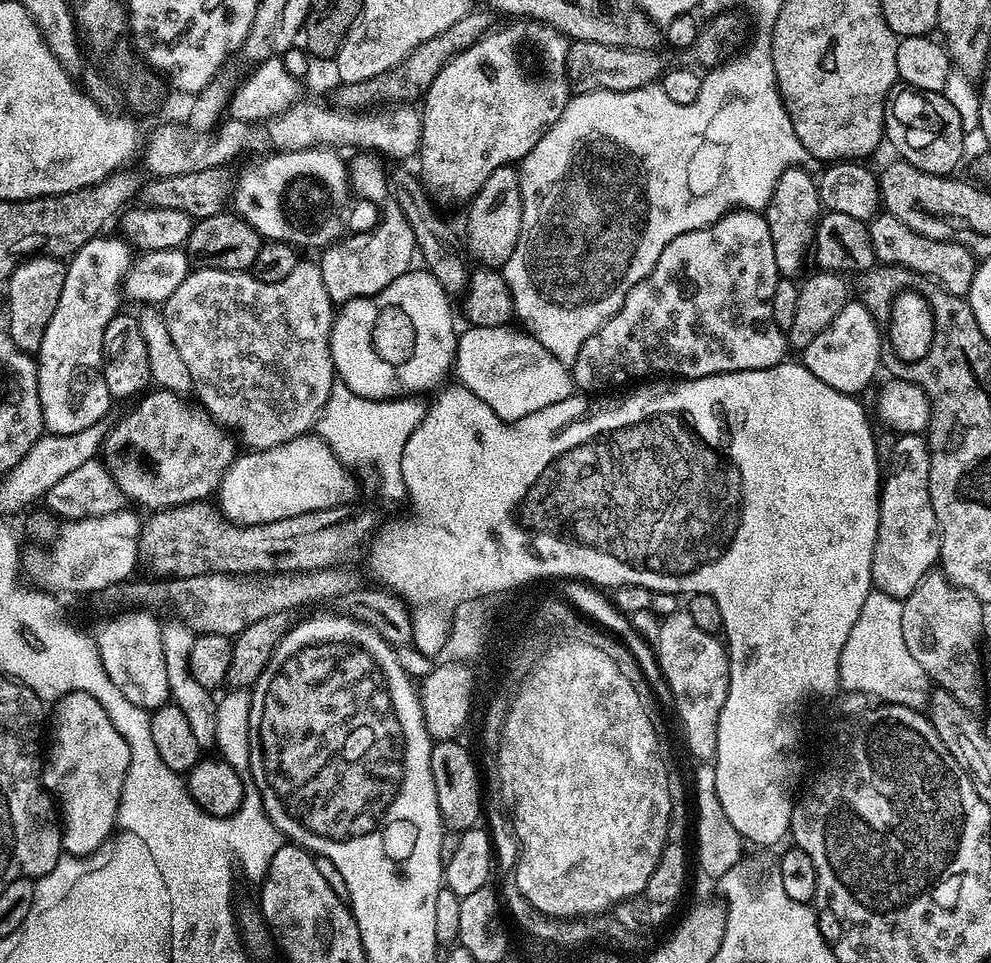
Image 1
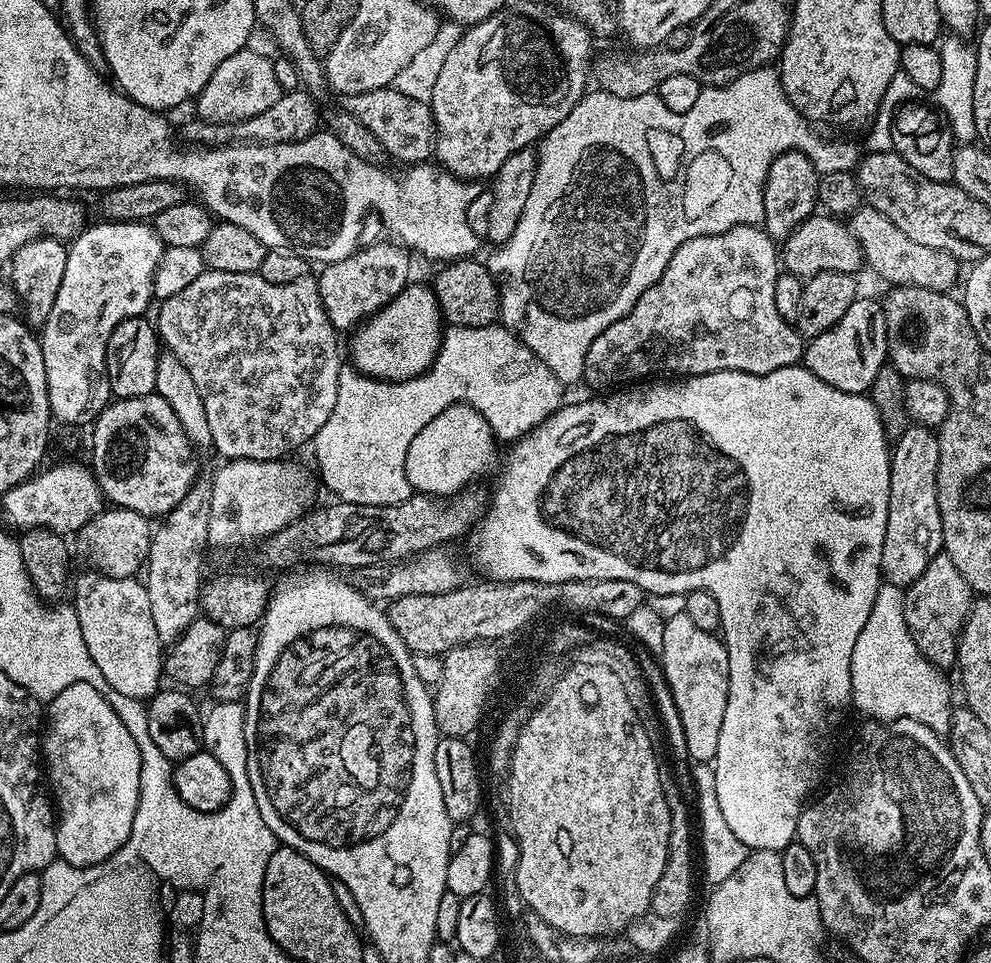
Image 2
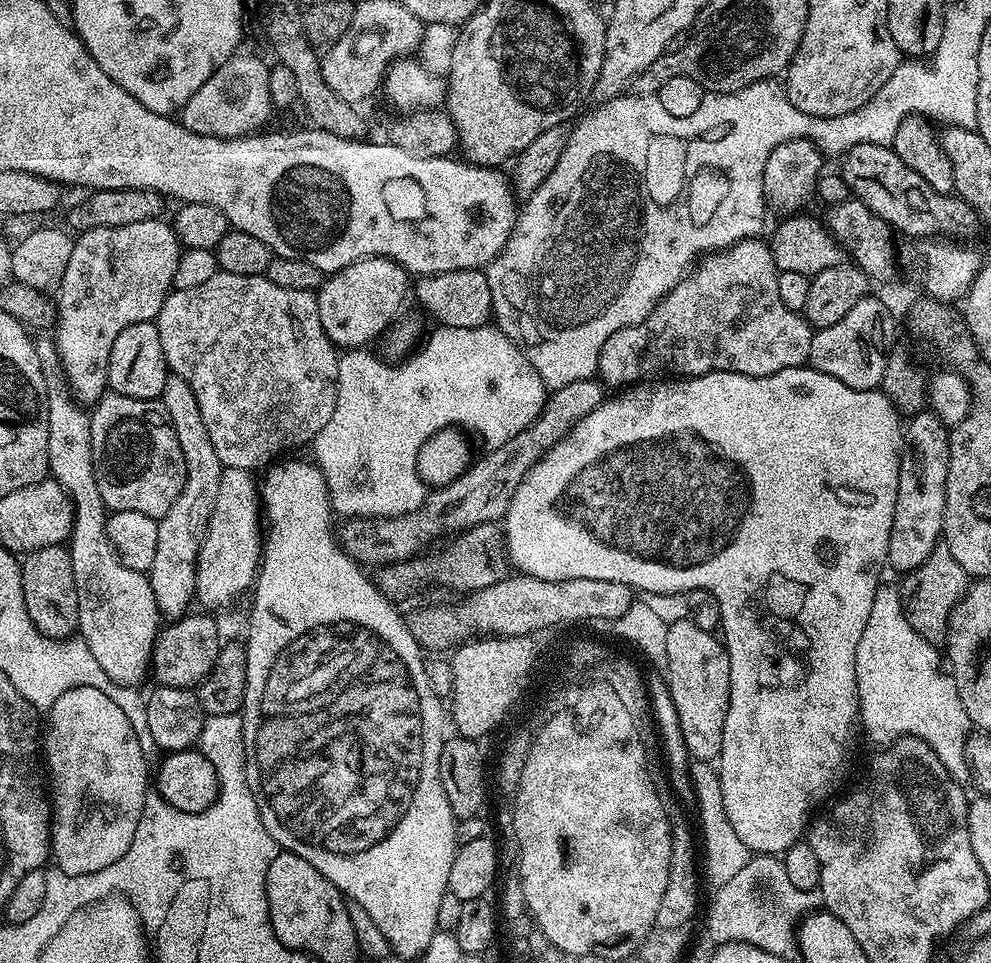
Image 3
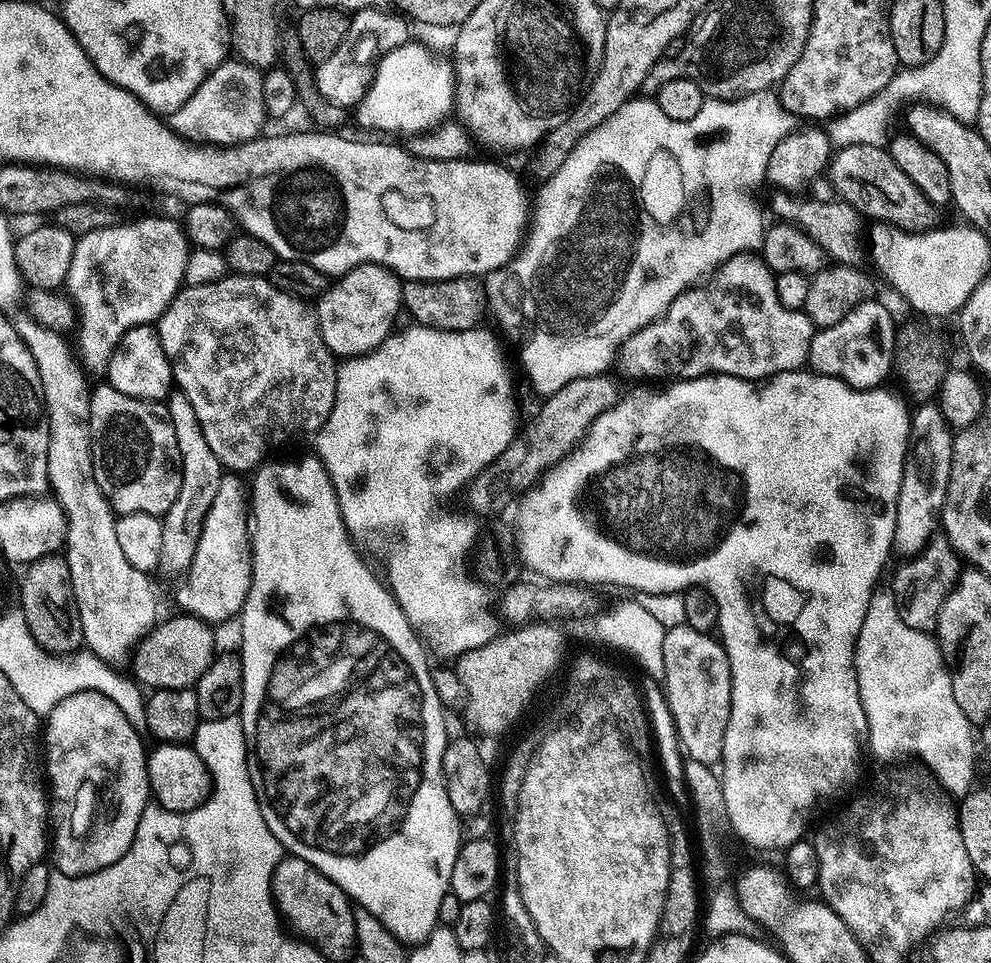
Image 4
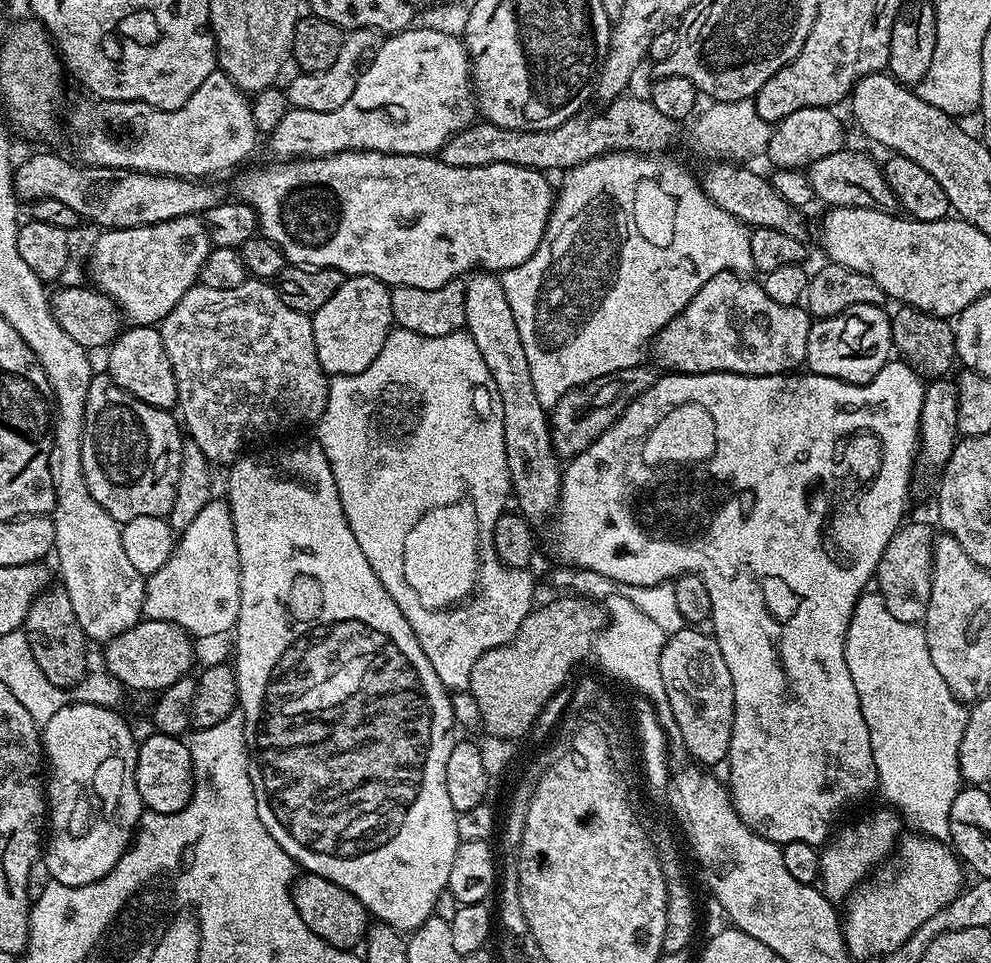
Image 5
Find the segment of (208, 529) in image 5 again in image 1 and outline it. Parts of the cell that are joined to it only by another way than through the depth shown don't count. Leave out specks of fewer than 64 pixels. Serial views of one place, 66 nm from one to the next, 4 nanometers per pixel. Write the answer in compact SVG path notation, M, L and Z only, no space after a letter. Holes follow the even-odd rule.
M319 435L299 436L270 450L262 452L248 450L237 455L232 465L224 471L224 476L220 480L218 507L229 524L241 526L278 522L282 518L294 518L294 514L310 514L314 510L336 508L340 504L353 503L355 497L352 495L355 494L356 488L348 481L347 475L349 476L349 473L333 456Z

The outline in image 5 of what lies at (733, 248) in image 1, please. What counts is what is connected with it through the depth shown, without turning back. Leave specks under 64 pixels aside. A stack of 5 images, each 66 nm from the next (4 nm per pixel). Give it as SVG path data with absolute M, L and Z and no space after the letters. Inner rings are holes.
M723 272L714 278L710 278L710 282L706 282L706 286L702 286L698 290L698 294L689 304L676 315L661 332L656 333L650 344L650 356L653 356L655 367L660 370L667 370L672 374L691 374L693 372L733 372L739 376L778 376L781 374L791 373L796 368L803 365L806 361L806 342L810 338L810 330L814 323L813 317L809 315L803 307L793 306L787 308L778 302L770 299L770 294L766 294L763 283L756 284L747 275L738 272Z

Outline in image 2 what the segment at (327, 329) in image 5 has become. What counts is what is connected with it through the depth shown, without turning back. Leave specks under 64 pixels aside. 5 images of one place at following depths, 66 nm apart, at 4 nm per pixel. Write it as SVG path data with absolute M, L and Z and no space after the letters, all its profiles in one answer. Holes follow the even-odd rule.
M395 242L361 246L346 258L319 269L318 283L326 318L337 330L355 329L378 309L386 307L410 283L408 277L409 253Z

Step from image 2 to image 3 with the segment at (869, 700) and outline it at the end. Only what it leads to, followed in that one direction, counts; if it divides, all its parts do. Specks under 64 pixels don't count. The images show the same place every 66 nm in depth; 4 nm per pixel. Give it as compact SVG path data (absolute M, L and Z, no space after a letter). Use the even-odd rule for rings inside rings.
M888 582L881 583L874 594L874 606L870 606L870 618L866 618L866 630L862 630L862 639L858 642L858 650L856 651L856 681L858 682L858 698L860 699L858 720L862 728L868 731L869 738L874 743L880 744L876 746L887 746L905 736L915 736L918 740L925 740L932 747L933 757L938 761L939 767L951 779L957 782L964 782L969 779L967 740L970 735L970 725L968 715L966 714L966 710L962 710L962 698L958 698L956 683L953 682L951 675L946 671L945 665L942 663L941 653L939 656L936 653L936 648L937 645L933 641L922 638L922 634L918 634L918 630L914 630L914 626L910 626L910 622L904 613L904 603L900 601L899 587L892 585L891 588Z

